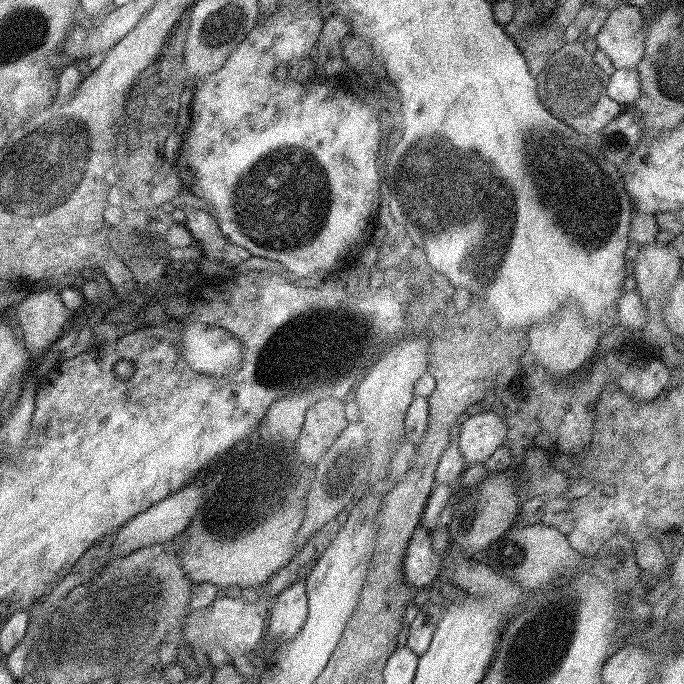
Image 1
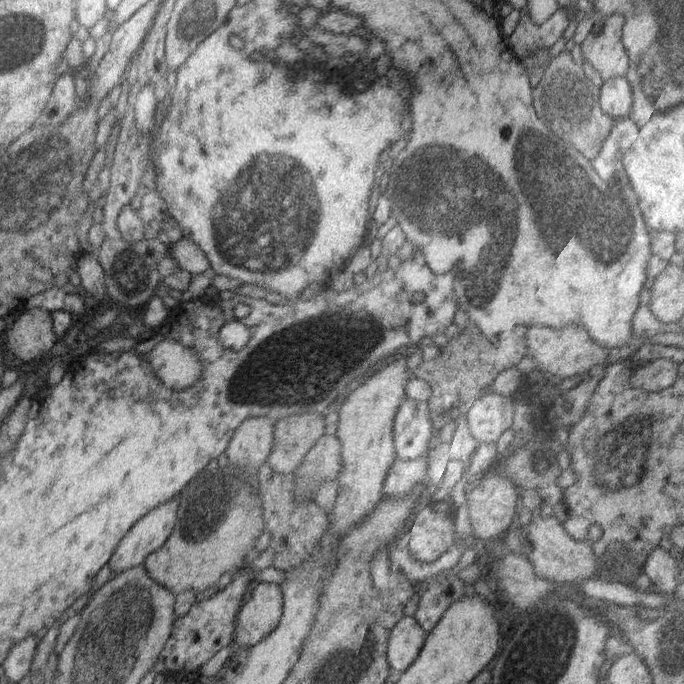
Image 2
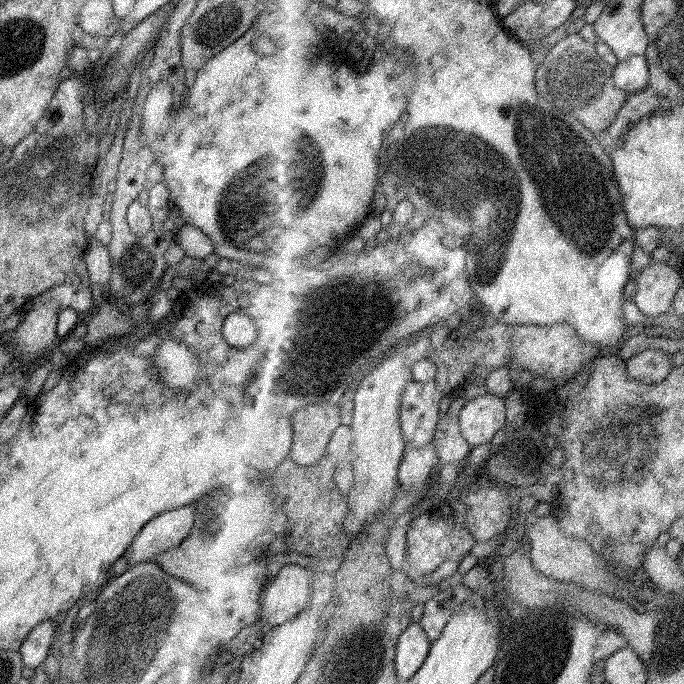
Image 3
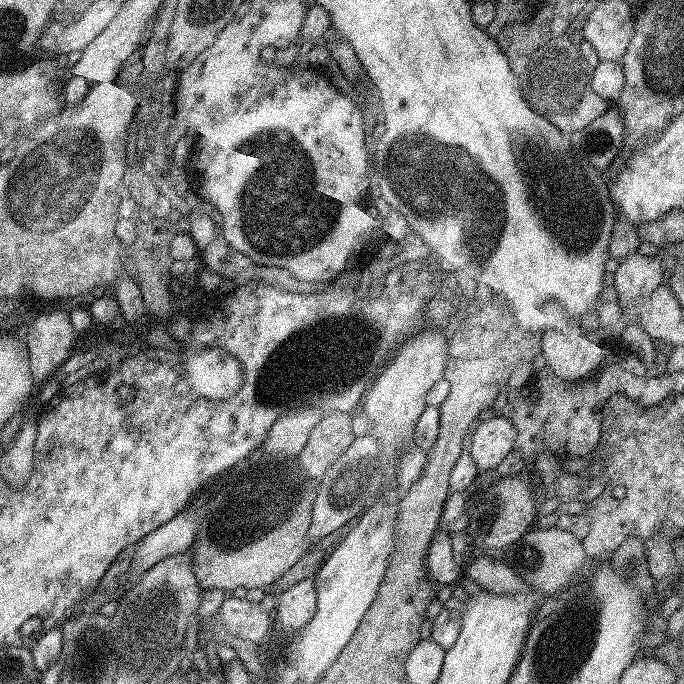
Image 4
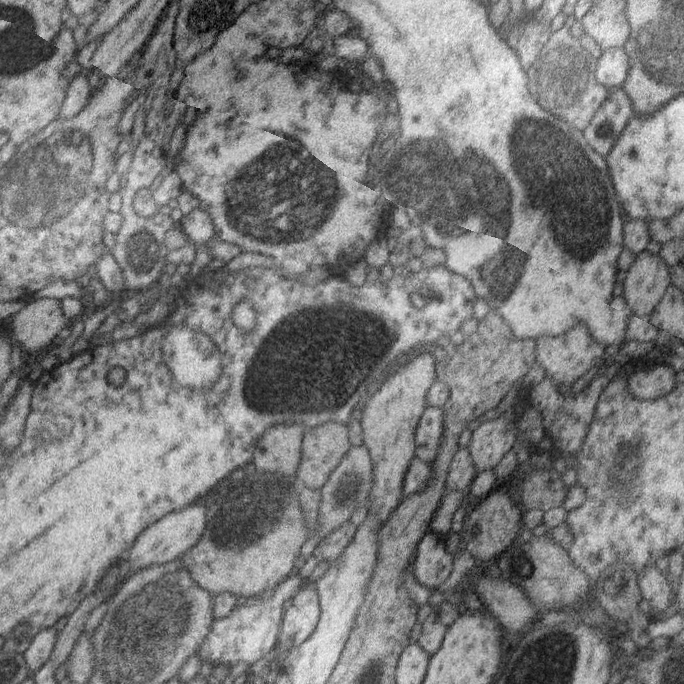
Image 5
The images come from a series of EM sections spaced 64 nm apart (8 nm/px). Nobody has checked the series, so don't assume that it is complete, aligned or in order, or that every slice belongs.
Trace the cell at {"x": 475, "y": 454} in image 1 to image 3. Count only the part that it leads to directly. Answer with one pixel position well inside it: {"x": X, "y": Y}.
{"x": 479, "y": 419}

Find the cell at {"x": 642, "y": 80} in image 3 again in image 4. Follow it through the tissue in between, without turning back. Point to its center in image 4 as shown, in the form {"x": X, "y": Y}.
{"x": 608, "y": 79}

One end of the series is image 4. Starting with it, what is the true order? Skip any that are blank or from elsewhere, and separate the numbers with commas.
4, 1, 5, 2, 3

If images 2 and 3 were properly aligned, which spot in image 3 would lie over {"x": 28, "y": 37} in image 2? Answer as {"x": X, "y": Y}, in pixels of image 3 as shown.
{"x": 28, "y": 43}

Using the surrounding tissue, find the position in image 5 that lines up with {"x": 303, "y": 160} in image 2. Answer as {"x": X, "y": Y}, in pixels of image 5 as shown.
{"x": 302, "y": 138}

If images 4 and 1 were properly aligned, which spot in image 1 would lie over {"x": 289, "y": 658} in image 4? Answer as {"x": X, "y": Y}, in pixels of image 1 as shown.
{"x": 282, "y": 664}

